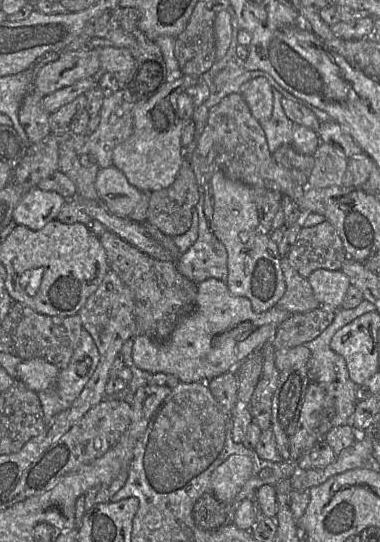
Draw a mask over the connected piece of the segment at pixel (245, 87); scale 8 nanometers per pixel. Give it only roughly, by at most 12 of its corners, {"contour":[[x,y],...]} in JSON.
{"contour":[[258,77],[239,94],[258,122],[271,118],[273,88]]}

